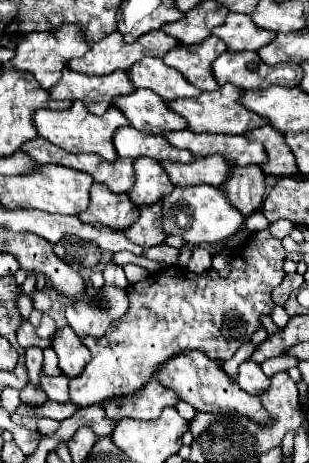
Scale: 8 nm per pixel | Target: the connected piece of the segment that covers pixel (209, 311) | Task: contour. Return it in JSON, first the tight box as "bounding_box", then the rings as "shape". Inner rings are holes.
{"bounding_box":[69,230,285,408],"shape":[[[261,230],[253,234],[247,244],[243,246],[241,254],[233,260],[231,264],[231,274],[227,278],[221,278],[215,270],[207,270],[203,274],[189,272],[181,266],[167,266],[155,276],[149,276],[143,282],[131,284],[127,288],[129,296],[129,310],[117,324],[117,330],[109,330],[103,338],[81,338],[81,342],[91,350],[93,358],[85,366],[85,370],[69,380],[69,402],[73,402],[77,408],[85,408],[97,402],[103,402],[111,396],[123,396],[147,382],[157,370],[165,358],[171,358],[173,354],[195,348],[205,352],[211,360],[223,358],[229,360],[243,342],[251,338],[251,334],[259,328],[259,316],[261,314],[271,314],[273,310],[273,300],[271,300],[271,290],[281,284],[285,272],[283,272],[283,258],[285,250],[277,238],[269,234],[269,230]]]}

